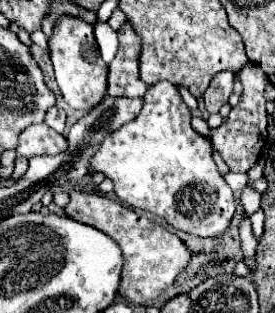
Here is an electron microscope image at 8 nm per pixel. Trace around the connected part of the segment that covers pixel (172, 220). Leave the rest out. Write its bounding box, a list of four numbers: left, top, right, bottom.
[87,82,235,238]

